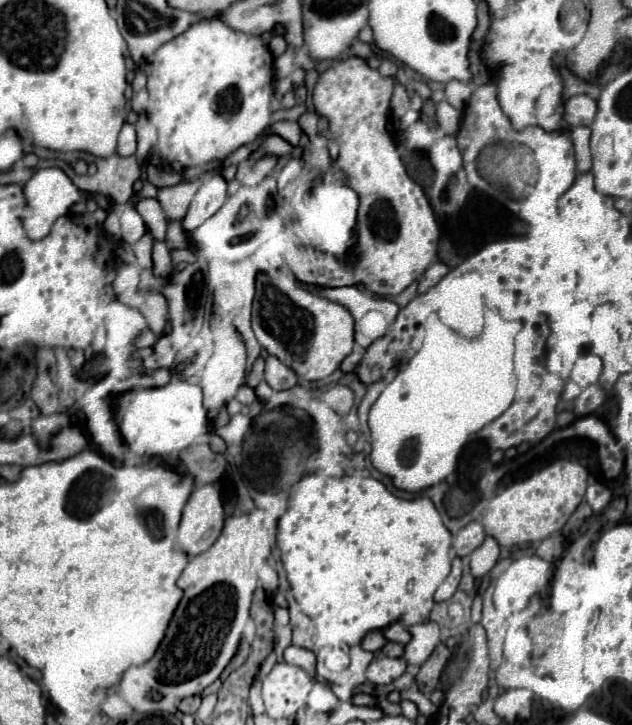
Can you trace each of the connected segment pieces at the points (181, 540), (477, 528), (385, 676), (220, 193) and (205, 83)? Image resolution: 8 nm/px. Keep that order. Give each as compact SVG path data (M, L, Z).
M214 485L196 487L184 505L176 545L188 557L196 557L218 539L222 525L224 509L218 489Z
M472 521L468 523L466 527L462 527L456 537L454 537L454 553L458 557L466 557L470 555L474 549L478 549L484 541L486 533L484 533L484 527L478 523L478 521Z
M376 657L366 671L366 677L374 685L388 685L406 671L406 661L402 657Z
M214 175L206 183L202 183L202 187L194 195L194 199L188 207L188 213L182 221L184 229L192 231L198 225L202 225L208 217L212 217L226 201L226 187L228 185L226 185L226 179L222 175Z
M204 19L192 25L184 35L164 43L150 59L142 63L148 77L150 105L158 129L158 153L166 161L176 159L184 167L200 167L208 161L222 161L240 145L256 141L270 123L272 97L272 53L260 37L234 31L220 19Z

